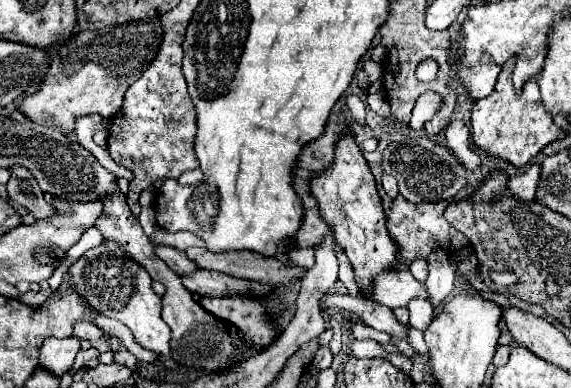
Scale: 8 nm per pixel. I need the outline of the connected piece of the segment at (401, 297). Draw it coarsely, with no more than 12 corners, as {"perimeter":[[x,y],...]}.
{"perimeter":[[381,272],[367,298],[387,306],[407,306],[427,298],[411,272]]}

